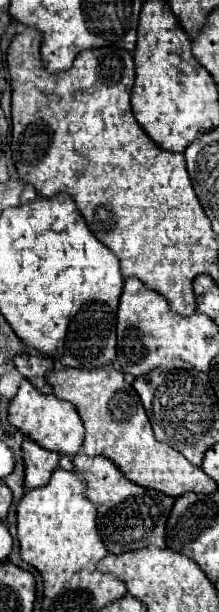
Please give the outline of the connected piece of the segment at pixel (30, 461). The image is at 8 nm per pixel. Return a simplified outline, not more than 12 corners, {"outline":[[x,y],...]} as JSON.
{"outline":[[23,441],[25,487],[47,485],[57,467],[73,469],[71,455]]}

